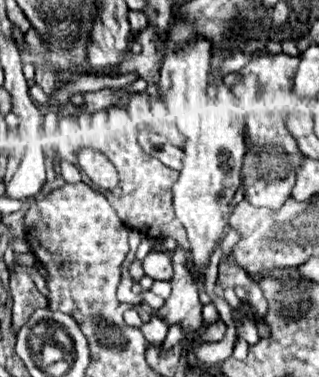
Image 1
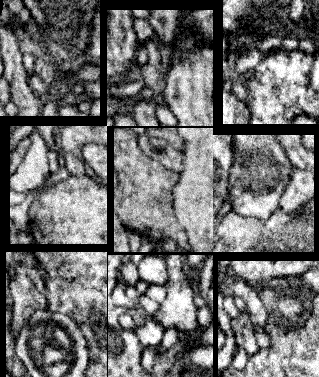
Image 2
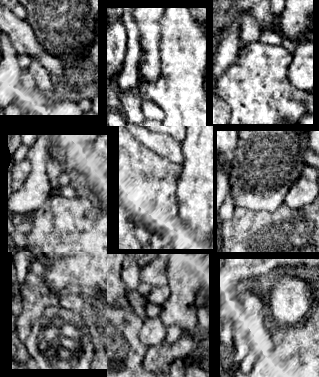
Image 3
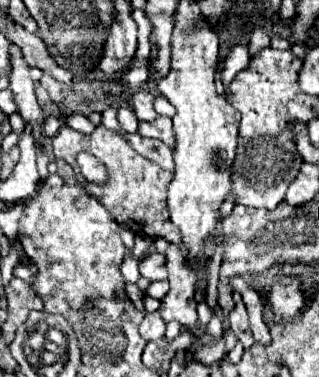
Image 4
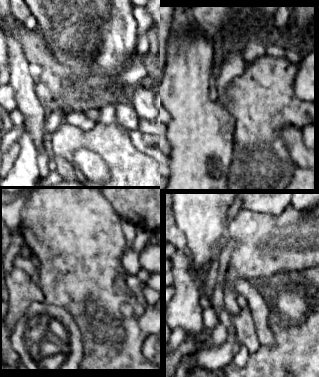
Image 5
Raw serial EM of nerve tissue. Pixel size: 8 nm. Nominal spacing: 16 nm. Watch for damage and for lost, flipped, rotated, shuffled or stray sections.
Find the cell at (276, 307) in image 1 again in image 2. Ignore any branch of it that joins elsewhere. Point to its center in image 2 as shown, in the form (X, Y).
(302, 356)

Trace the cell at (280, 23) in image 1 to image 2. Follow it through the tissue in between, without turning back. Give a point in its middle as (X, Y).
(297, 9)

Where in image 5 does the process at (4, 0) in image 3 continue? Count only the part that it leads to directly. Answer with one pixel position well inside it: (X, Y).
(20, 11)

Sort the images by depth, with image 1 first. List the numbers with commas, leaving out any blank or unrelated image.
1, 2, 5, 4, 3

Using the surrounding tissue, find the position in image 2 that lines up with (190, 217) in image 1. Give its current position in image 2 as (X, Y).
(191, 220)

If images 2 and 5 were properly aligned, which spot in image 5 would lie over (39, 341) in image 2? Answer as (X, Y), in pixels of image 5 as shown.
(34, 333)

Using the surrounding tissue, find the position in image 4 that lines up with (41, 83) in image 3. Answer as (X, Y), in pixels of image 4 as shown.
(53, 97)

